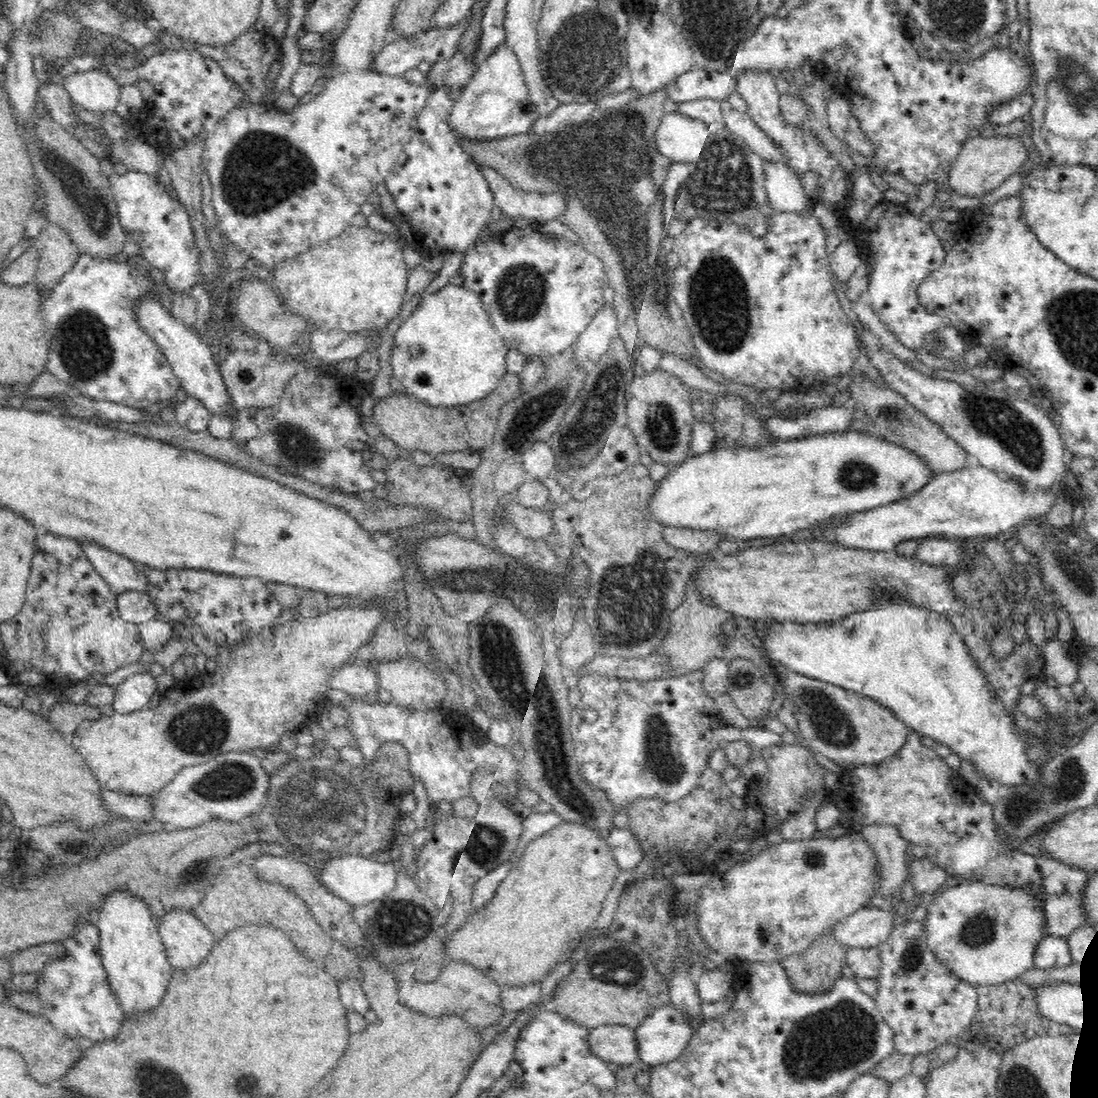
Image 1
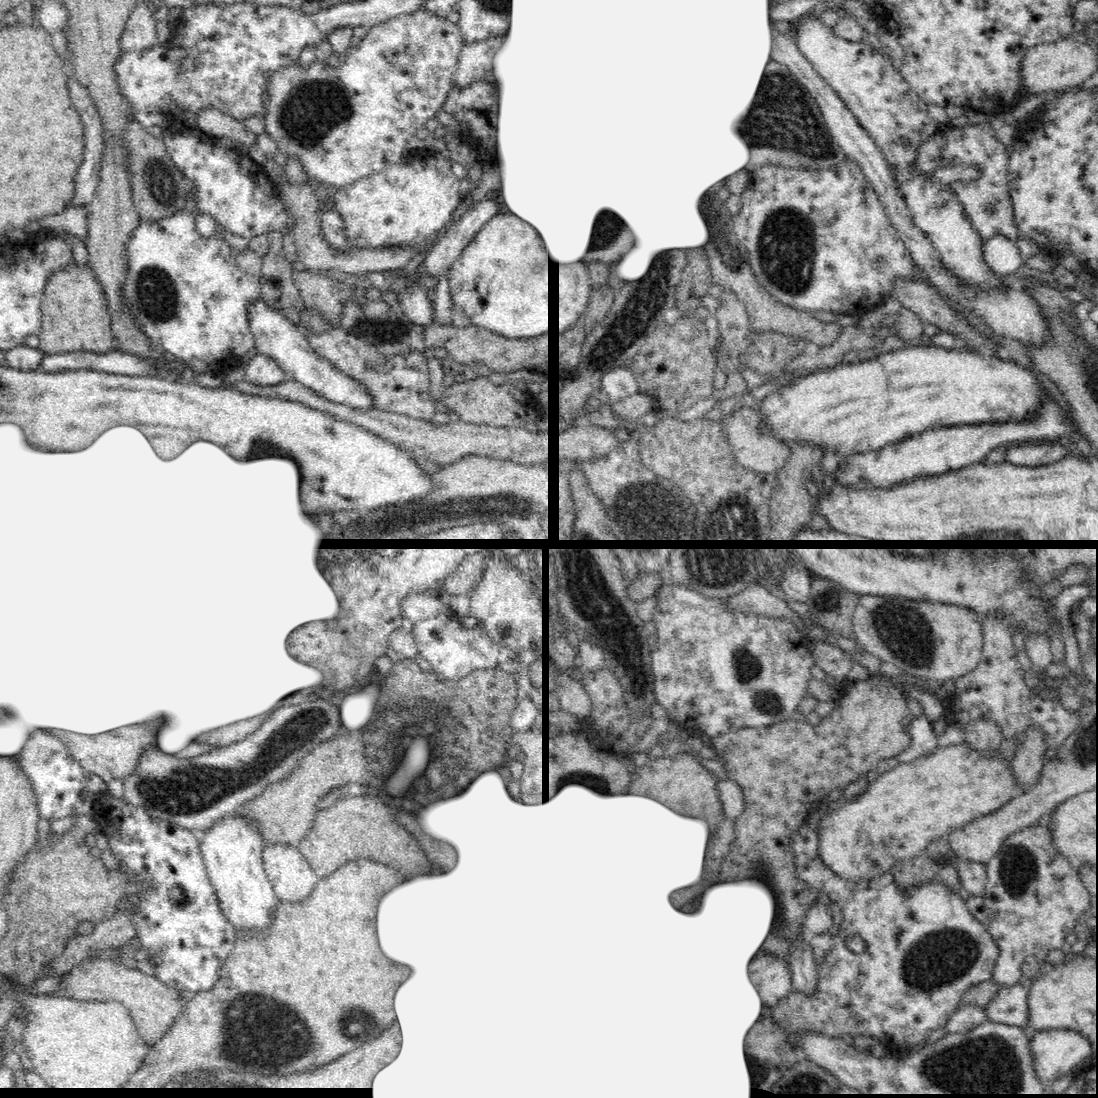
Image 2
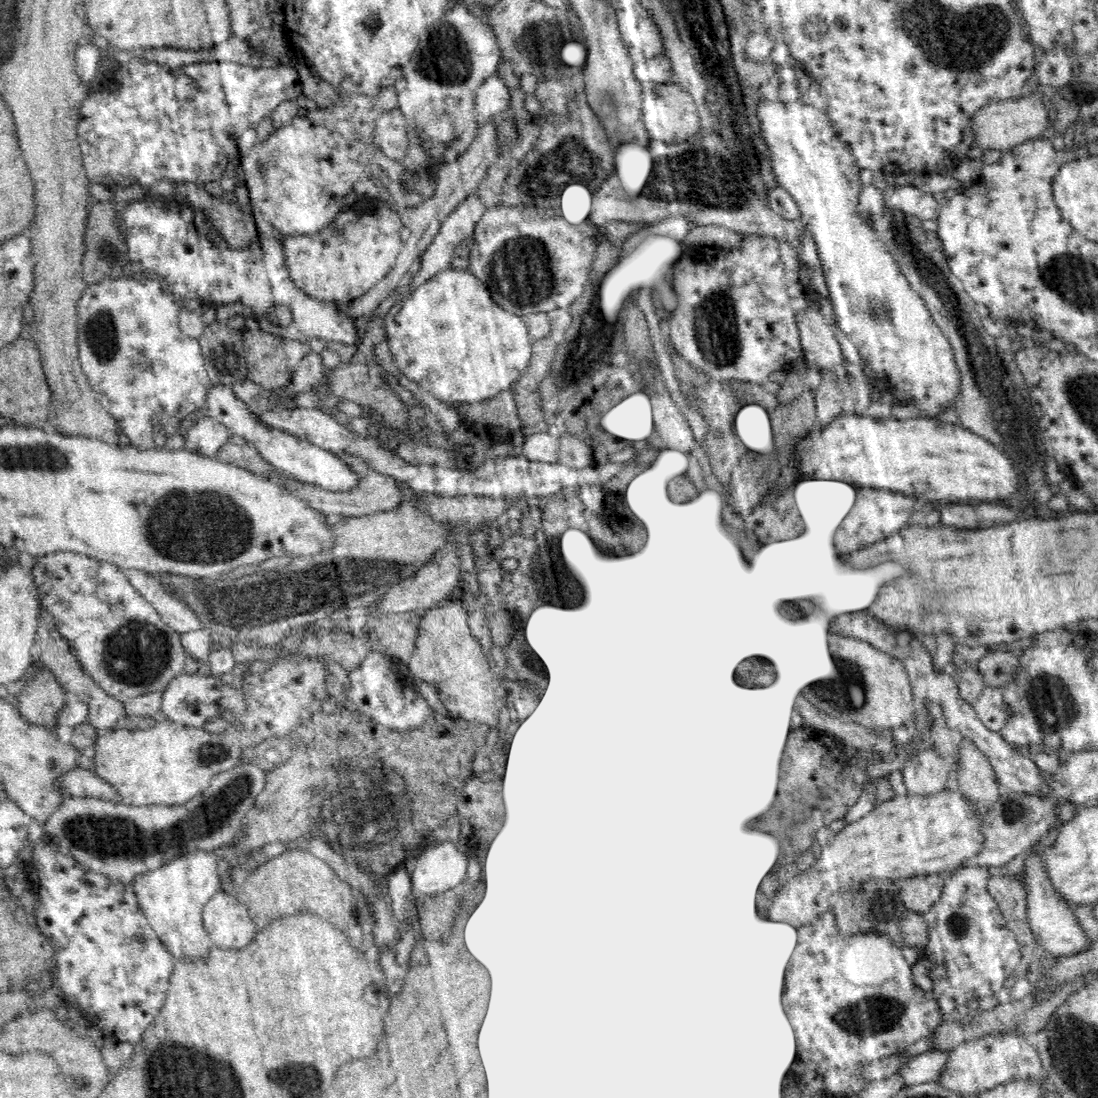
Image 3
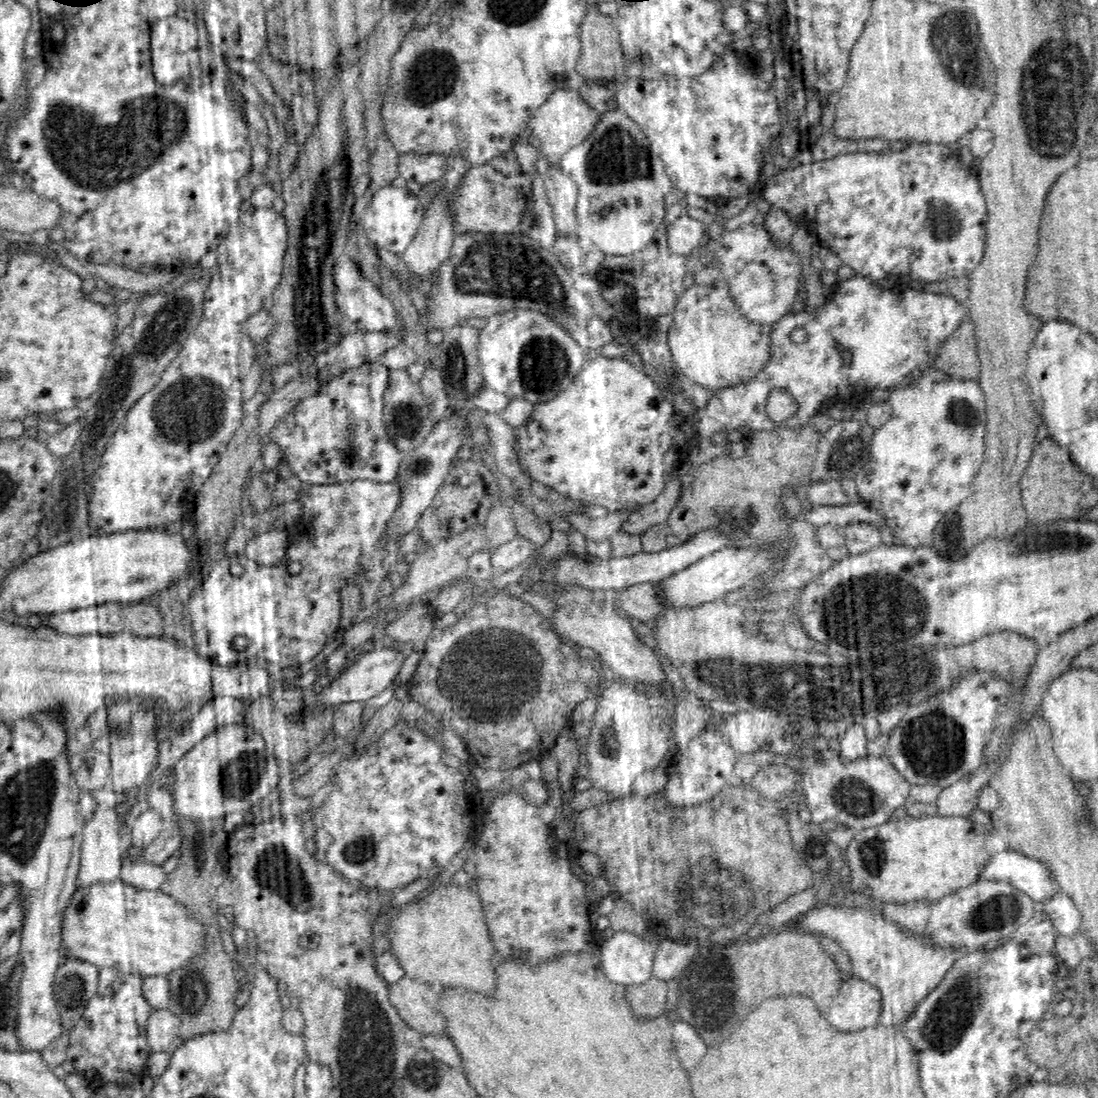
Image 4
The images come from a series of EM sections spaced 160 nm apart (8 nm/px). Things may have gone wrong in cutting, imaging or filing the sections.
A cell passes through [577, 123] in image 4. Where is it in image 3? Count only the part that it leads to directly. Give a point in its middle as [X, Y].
[537, 41]

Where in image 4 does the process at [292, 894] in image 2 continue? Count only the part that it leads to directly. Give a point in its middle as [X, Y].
[856, 1006]

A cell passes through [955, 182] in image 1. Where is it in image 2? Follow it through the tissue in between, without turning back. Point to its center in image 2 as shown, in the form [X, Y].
[1063, 65]

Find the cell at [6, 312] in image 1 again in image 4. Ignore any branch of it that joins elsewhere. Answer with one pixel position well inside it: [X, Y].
[1053, 489]

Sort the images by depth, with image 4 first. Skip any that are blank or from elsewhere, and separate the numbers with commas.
4, 3, 2, 1

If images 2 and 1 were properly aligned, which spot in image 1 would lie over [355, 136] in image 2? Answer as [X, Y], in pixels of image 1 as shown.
[307, 197]

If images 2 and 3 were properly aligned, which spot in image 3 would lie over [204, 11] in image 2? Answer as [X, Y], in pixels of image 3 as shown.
[144, 69]

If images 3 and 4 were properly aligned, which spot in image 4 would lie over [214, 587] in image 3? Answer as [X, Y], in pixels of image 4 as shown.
[860, 677]

